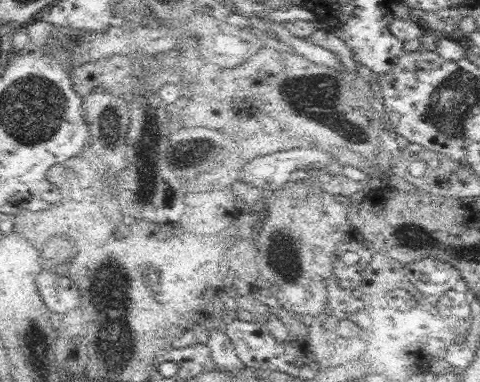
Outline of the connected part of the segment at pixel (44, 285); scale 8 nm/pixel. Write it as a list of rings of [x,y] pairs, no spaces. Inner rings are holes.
[[[40,273],[40,282],[36,286],[42,301],[52,312],[64,314],[76,308],[81,301],[78,285],[74,281],[52,276],[52,273]]]

